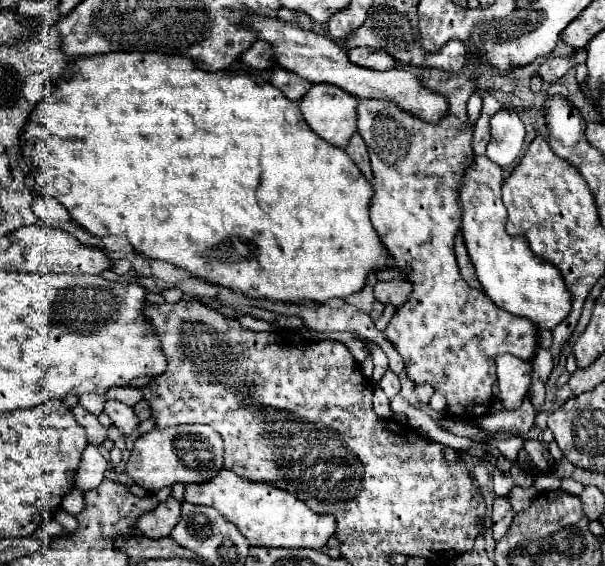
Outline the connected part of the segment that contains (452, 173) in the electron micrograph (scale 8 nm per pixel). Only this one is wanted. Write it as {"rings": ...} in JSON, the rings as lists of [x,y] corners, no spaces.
{"rings":[[[424,69],[422,83],[450,101],[450,113],[436,125],[424,123],[386,101],[358,101],[358,133],[368,145],[374,171],[370,221],[394,267],[404,269],[406,281],[412,283],[410,299],[396,307],[384,337],[398,349],[406,373],[416,385],[430,383],[448,399],[446,413],[474,421],[484,417],[492,405],[494,357],[510,353],[518,359],[534,359],[538,329],[524,317],[514,317],[496,307],[484,293],[462,281],[454,255],[454,235],[462,221],[458,185],[462,173],[474,163],[472,127],[466,127],[466,103],[474,83],[442,69]]]}

